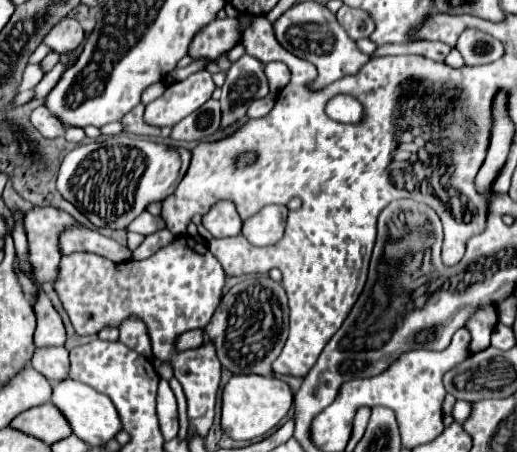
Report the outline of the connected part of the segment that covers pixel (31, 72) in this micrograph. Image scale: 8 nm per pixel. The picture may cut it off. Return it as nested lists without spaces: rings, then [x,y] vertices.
[[[29,65],[29,67],[25,69],[25,73],[23,73],[23,81],[21,81],[21,85],[17,87],[17,93],[21,93],[21,91],[27,91],[27,89],[35,87],[41,79],[43,79],[43,75],[41,75],[39,65]]]

